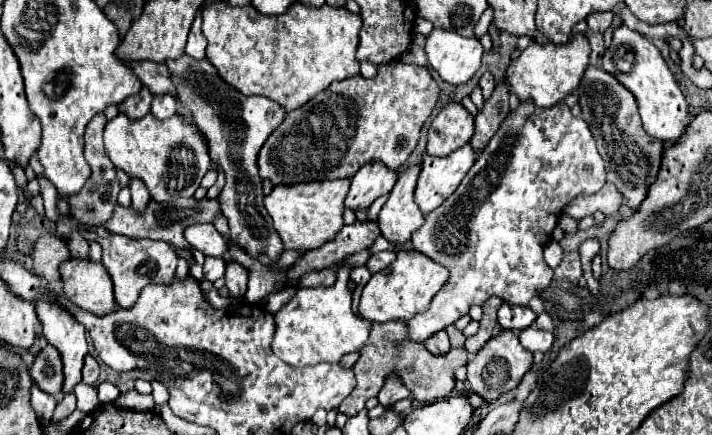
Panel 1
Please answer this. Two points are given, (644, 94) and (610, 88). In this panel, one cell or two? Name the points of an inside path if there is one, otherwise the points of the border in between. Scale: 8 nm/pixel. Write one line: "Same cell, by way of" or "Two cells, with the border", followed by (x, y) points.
Two cells, with the border (602, 68), (605, 72), (613, 75), (619, 81), (619, 84), (622, 84), (633, 94), (643, 130), (651, 138), (664, 142), (665, 146)

